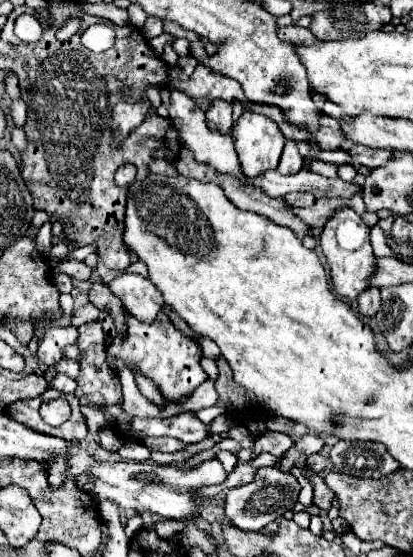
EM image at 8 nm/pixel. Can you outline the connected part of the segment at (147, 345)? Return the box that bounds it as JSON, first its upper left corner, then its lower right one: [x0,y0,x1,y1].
[108,314,206,402]

